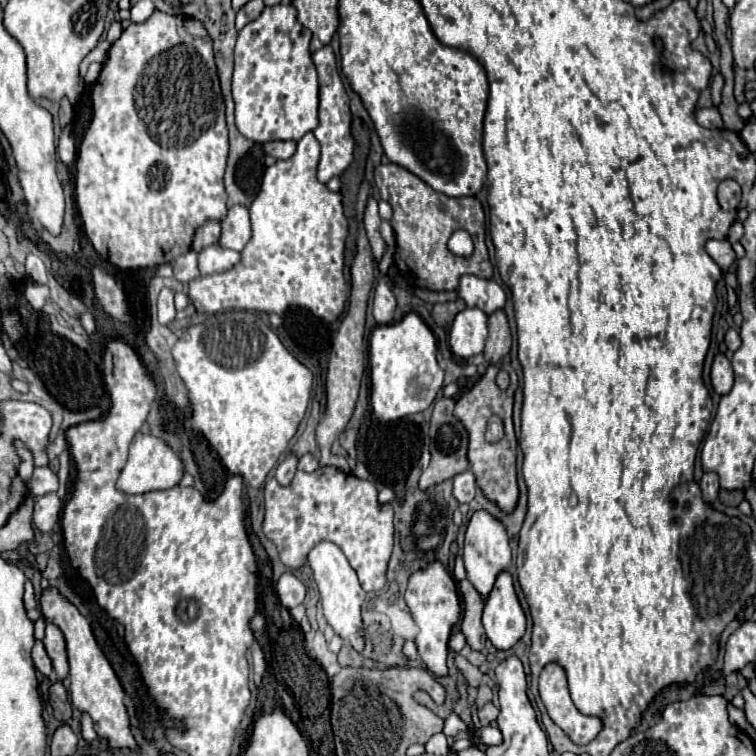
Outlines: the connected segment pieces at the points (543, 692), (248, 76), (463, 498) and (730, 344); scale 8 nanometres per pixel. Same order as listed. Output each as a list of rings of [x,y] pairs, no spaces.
[[[547,663],[543,667],[539,677],[539,695],[547,707],[549,717],[573,739],[574,743],[587,745],[603,729],[601,717],[585,716],[577,711],[569,695],[565,669],[559,663]]]
[[[291,3],[265,7],[263,13],[247,23],[235,45],[233,101],[235,125],[241,135],[255,143],[299,141],[319,125],[319,83],[309,51],[311,33],[297,21]]]
[[[471,471],[453,477],[453,497],[457,503],[471,503],[475,497],[475,477]]]
[[[729,328],[724,338],[729,351],[735,352],[741,346],[741,338],[736,329]]]

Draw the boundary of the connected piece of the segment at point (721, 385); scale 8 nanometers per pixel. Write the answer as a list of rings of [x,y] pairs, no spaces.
[[[723,353],[715,355],[713,369],[711,369],[711,383],[713,383],[713,389],[715,389],[719,395],[729,393],[729,389],[733,387],[733,369],[731,369],[731,361],[729,361]]]

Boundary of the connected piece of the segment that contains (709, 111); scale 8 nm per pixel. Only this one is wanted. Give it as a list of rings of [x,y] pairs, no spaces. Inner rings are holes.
[[[703,107],[703,109],[697,109],[695,111],[695,117],[697,117],[697,123],[701,127],[707,127],[707,129],[719,129],[723,127],[723,121],[721,121],[721,115],[715,107]]]

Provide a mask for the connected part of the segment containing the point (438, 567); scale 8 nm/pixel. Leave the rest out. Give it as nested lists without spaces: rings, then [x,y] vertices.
[[[435,561],[433,565],[429,565],[429,569],[421,569],[411,575],[405,591],[405,601],[413,615],[413,621],[419,627],[419,635],[415,643],[417,643],[421,661],[425,663],[427,671],[431,671],[433,675],[445,677],[447,675],[447,641],[453,625],[459,621],[459,615],[461,615],[461,601],[459,601],[455,581],[449,577],[445,567]]]

